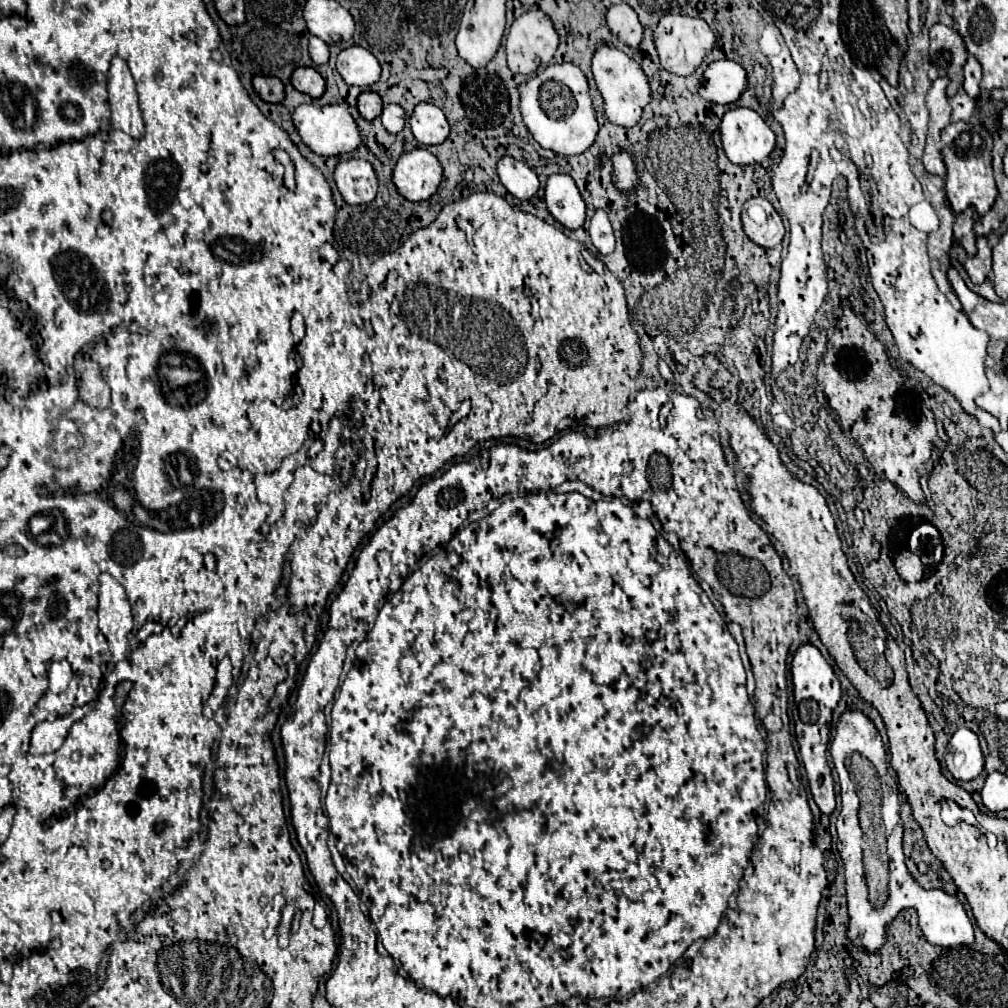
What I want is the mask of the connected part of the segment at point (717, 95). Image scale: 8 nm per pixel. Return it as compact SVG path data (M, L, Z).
M718 60L708 64L700 84L700 96L710 104L730 104L740 98L746 88L746 72L732 60Z

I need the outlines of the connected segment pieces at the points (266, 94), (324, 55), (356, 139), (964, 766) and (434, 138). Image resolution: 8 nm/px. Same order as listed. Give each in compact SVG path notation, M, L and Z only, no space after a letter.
M254 76L252 84L264 102L278 104L284 100L284 84L276 76Z
M310 36L310 58L314 60L314 64L326 64L330 58L330 50L328 44L324 40L320 40L318 36Z
M302 104L294 110L292 120L294 120L298 134L306 142L306 146L310 146L310 150L320 156L350 154L350 152L358 150L358 146L362 144L360 128L358 128L356 120L352 118L352 114L348 112L348 108L344 108L342 104L324 104L324 106Z
M958 728L950 742L946 752L946 766L950 774L956 780L974 780L980 776L984 768L984 756L980 750L978 736L968 728Z
M418 104L410 116L410 126L416 140L424 146L442 144L450 136L450 124L444 112L434 104Z

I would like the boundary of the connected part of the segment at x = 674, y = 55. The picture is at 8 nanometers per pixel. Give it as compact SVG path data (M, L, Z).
M666 14L658 22L658 26L654 28L654 46L658 50L660 64L670 74L678 74L678 76L690 76L700 66L700 62L704 60L704 56L712 50L714 40L716 38L712 34L710 26L704 20L700 20L700 18Z

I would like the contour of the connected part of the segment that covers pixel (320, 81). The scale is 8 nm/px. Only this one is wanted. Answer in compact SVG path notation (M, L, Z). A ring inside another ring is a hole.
M296 68L292 74L292 84L296 90L312 98L320 98L326 90L326 82L316 68Z

